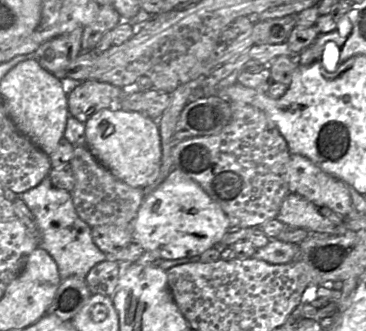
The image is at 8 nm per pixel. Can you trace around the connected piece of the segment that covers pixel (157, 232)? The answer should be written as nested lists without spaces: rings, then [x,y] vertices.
[[[174,168],[168,177],[146,195],[133,220],[133,239],[147,252],[154,252],[165,260],[194,257],[220,243],[231,223],[221,208],[204,189],[187,174]]]

